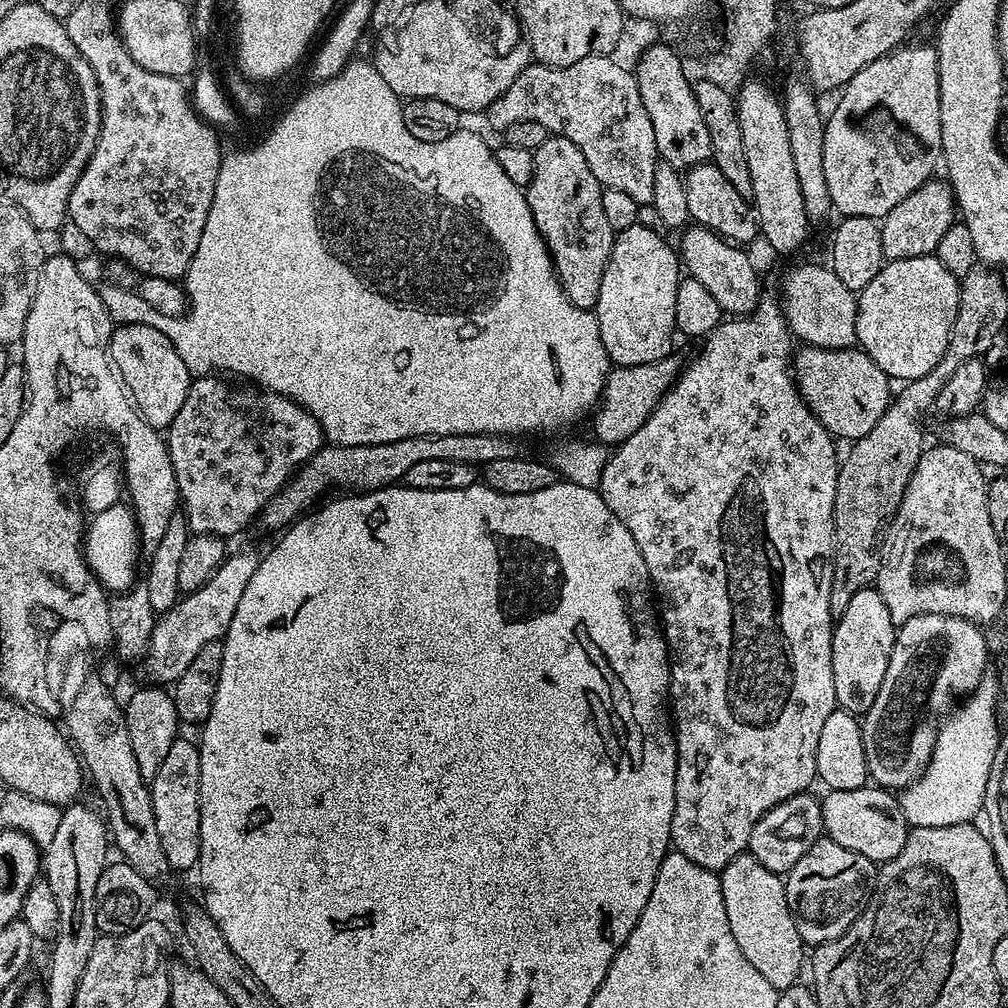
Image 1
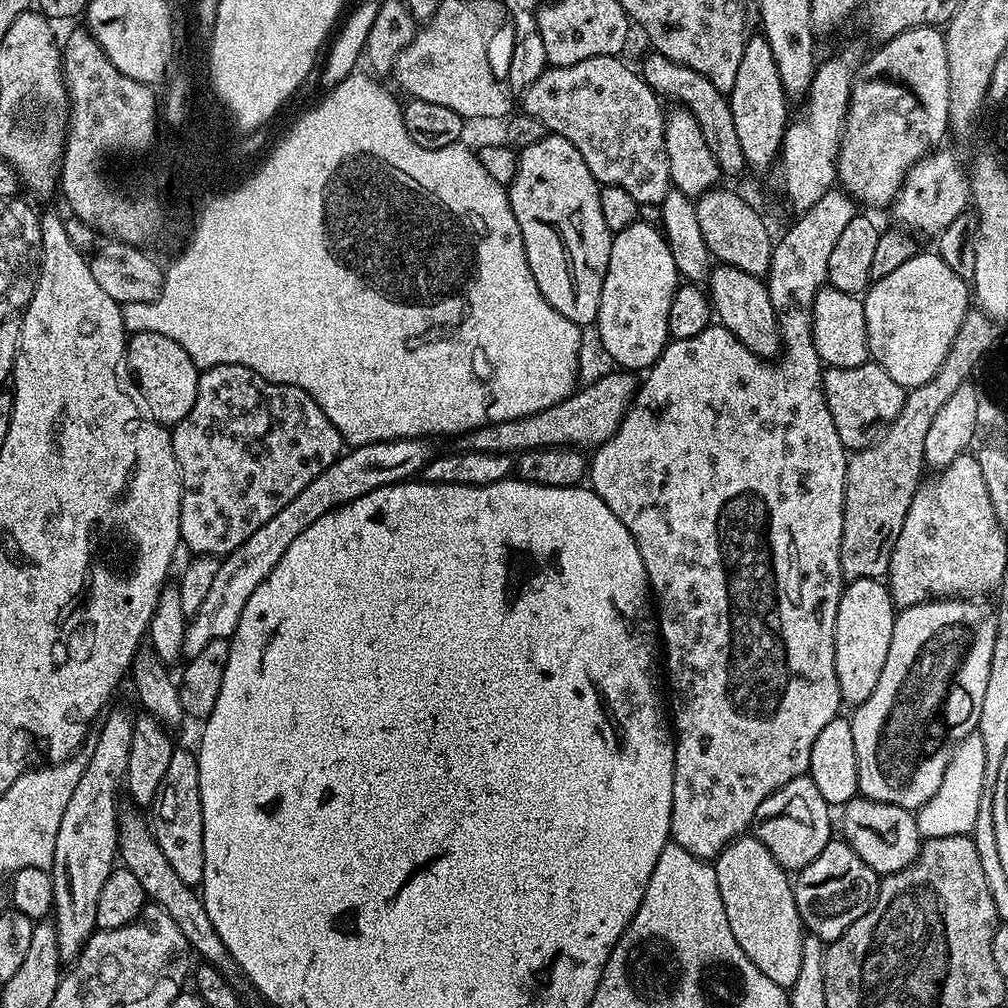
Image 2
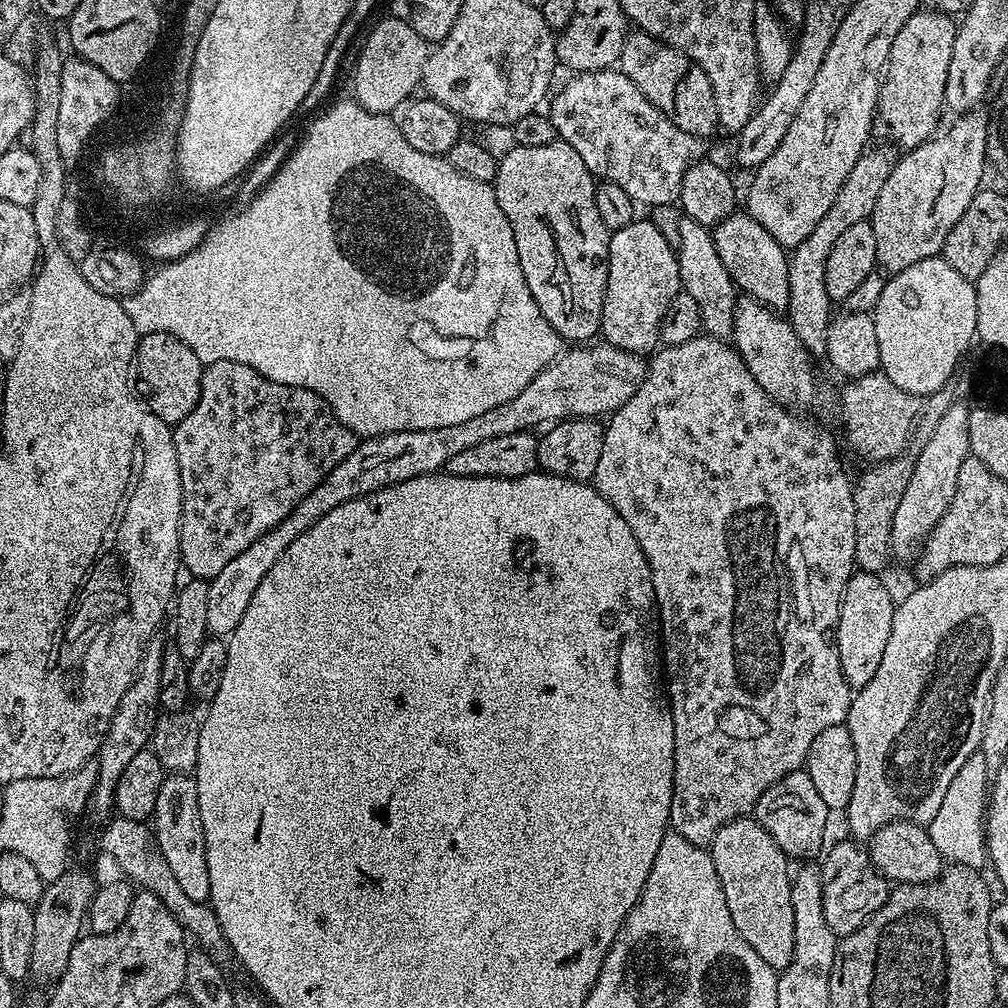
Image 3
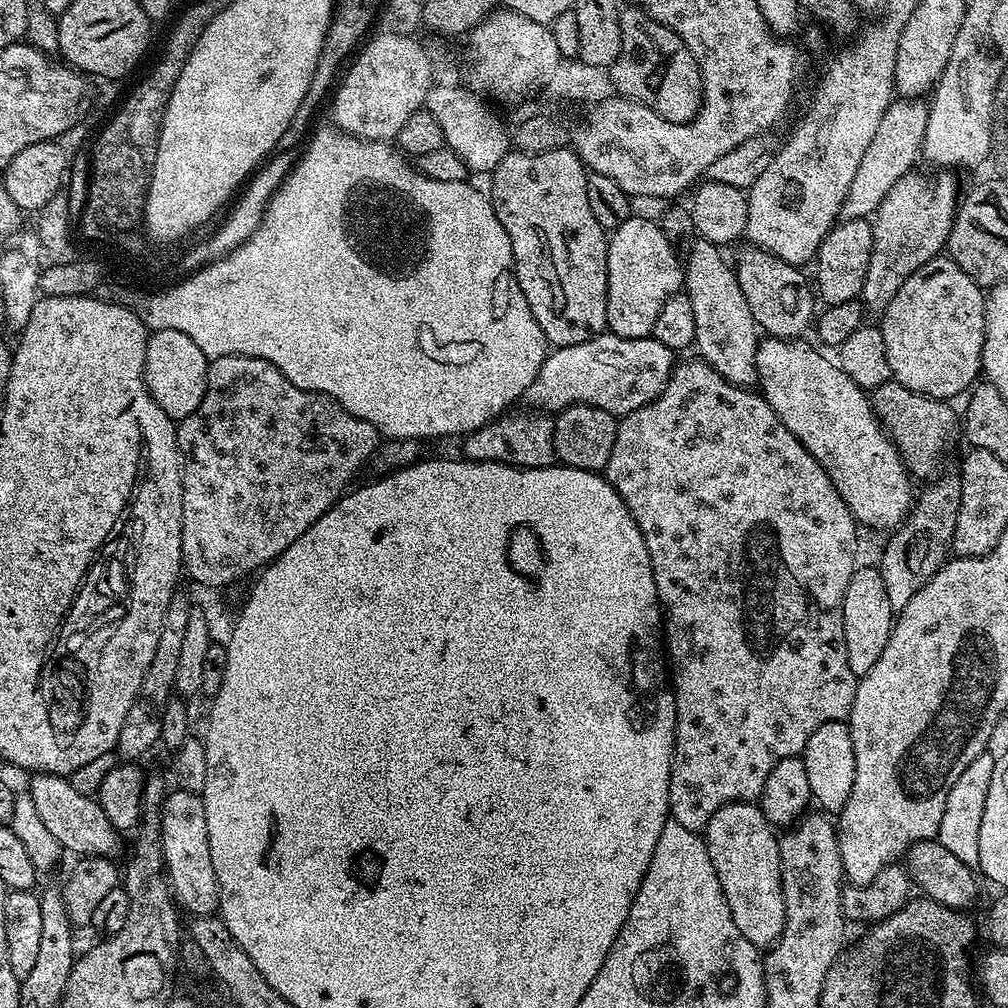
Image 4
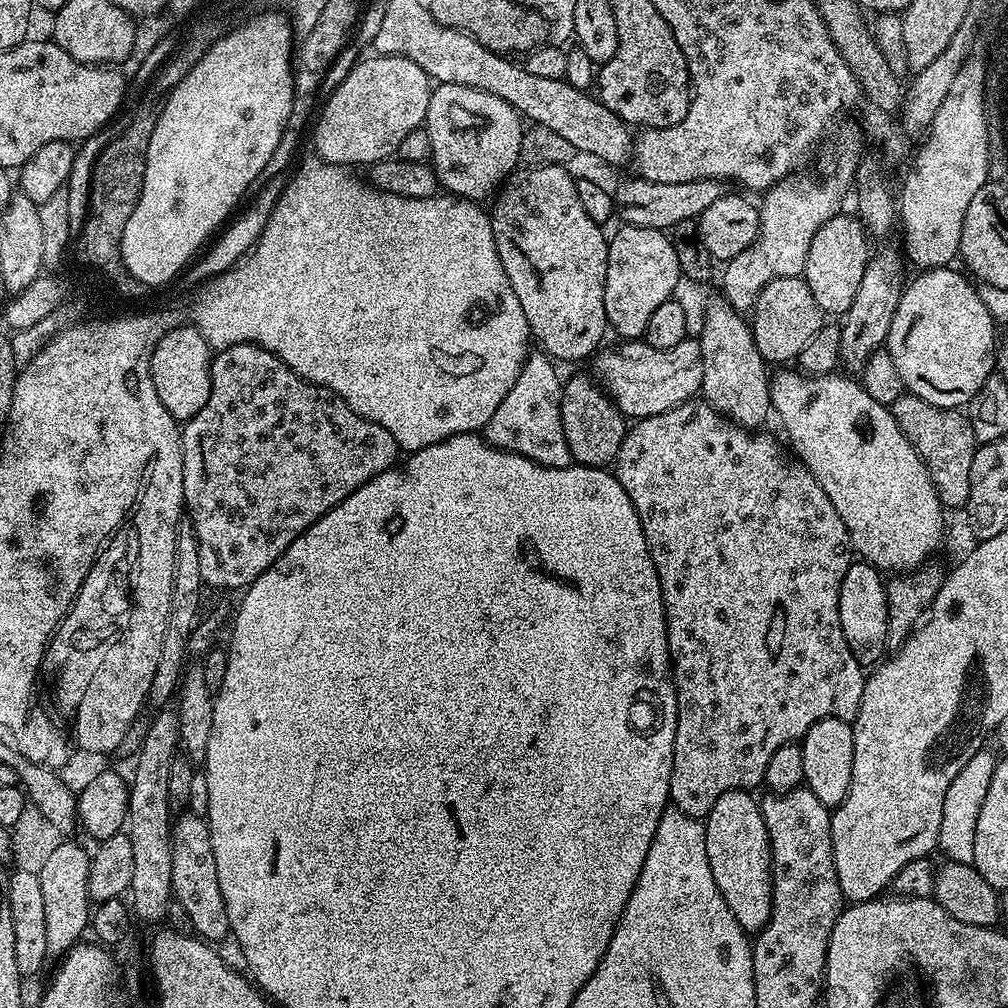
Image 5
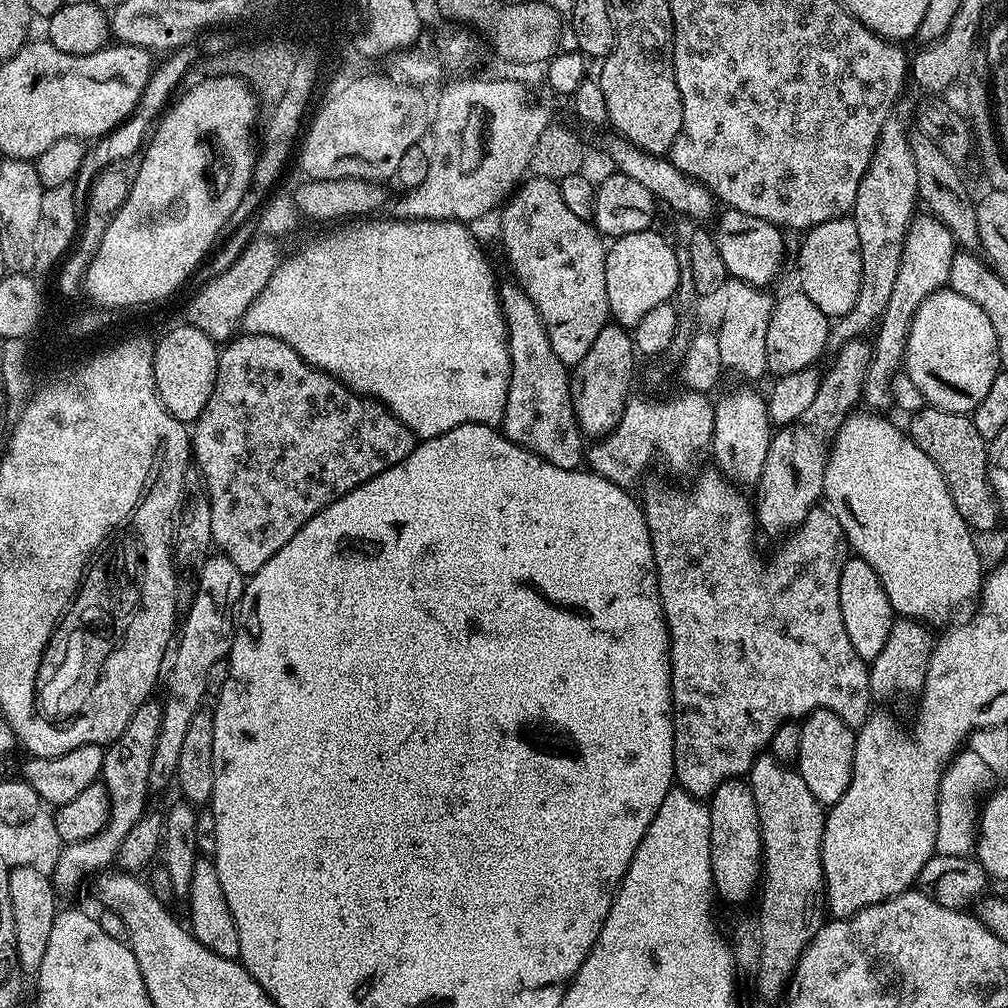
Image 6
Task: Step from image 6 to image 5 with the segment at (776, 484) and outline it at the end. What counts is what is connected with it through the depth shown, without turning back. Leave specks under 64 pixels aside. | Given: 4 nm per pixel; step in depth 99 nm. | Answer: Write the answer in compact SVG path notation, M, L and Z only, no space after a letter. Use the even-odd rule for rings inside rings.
M888 248L869 259L866 274L862 274L862 286L858 286L858 294L854 294L850 310L844 312L839 329L840 363L845 373L859 374L864 369L866 358L870 358L874 350L885 347L890 334L890 322L894 322L894 310L898 310L898 302L906 287L906 260L897 249L896 252Z

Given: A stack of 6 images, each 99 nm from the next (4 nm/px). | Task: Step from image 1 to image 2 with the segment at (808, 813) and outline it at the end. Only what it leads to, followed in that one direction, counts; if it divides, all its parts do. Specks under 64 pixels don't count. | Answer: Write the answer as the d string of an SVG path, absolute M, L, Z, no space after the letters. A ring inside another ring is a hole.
M805 774L786 782L786 786L777 788L758 810L752 819L751 831L774 854L776 861L781 864L784 871L795 874L801 868L810 866L822 850L826 850L828 841L833 839L832 816L830 806L818 794L818 786L814 786L811 776Z

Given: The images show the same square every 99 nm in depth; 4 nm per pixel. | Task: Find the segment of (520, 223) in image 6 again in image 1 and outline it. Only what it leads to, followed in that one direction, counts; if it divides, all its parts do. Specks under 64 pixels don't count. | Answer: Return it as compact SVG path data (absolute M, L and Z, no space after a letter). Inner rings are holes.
M549 135L548 140L542 142L542 146L538 146L532 153L532 158L533 176L527 184L526 195L530 214L548 248L548 255L552 257L556 278L574 306L595 309L598 290L602 286L602 274L612 253L614 239L610 222L606 222L606 214L602 210L604 188L598 182L598 178L594 178L590 165L586 163L586 157L582 155L582 150L578 150L578 146L570 142L570 138Z

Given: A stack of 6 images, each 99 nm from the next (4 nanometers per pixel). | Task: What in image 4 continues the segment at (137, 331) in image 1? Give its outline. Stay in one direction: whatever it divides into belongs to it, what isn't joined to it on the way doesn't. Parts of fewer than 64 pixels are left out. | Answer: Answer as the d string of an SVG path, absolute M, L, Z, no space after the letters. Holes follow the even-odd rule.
M178 330L152 332L148 337L148 345L146 346L144 385L147 386L148 393L152 395L154 402L158 402L160 411L165 412L174 422L179 422L198 410L206 390L209 363L209 356L202 354L202 350L198 350L198 345L186 334L181 334Z

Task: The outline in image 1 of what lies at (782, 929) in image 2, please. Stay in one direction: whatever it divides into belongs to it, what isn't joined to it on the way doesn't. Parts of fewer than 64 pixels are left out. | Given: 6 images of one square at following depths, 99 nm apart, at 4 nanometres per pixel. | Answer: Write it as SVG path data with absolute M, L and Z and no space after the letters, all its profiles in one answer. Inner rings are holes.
M745 850L739 856L735 856L729 864L719 873L720 885L722 886L722 902L726 902L726 918L730 921L730 934L734 934L734 942L738 942L742 954L746 954L746 962L750 962L750 966L754 966L754 970L758 970L758 974L762 974L762 978L766 978L766 982L770 982L770 986L774 986L778 990L783 990L797 983L801 979L800 967L806 964L806 945L804 940L798 934L798 926L794 926L794 918L790 914L790 906L786 902L786 890L784 889L784 880L779 875L770 870L766 870L766 866L762 866L762 862L758 862L758 858L754 858L751 852Z

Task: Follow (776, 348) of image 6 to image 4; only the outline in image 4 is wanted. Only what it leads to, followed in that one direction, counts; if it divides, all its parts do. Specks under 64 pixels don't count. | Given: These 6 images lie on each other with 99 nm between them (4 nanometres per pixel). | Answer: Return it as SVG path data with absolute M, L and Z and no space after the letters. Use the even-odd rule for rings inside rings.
M747 246L736 256L734 267L738 286L742 286L742 294L746 294L746 303L750 305L750 314L754 314L757 329L764 336L773 336L779 340L795 340L811 329L817 315L817 297L813 289L804 281L799 267L779 260L774 254L763 252L761 248Z

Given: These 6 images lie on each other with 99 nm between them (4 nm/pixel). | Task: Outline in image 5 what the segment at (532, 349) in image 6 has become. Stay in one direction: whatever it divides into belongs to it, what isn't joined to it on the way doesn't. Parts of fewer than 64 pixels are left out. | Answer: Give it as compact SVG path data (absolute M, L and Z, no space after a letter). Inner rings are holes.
M529 351L518 374L518 382L510 386L510 394L502 398L498 410L494 410L490 422L482 429L482 435L489 444L504 452L525 456L542 466L570 468L574 461L562 430L562 376L556 373L555 367L557 365L543 351Z

